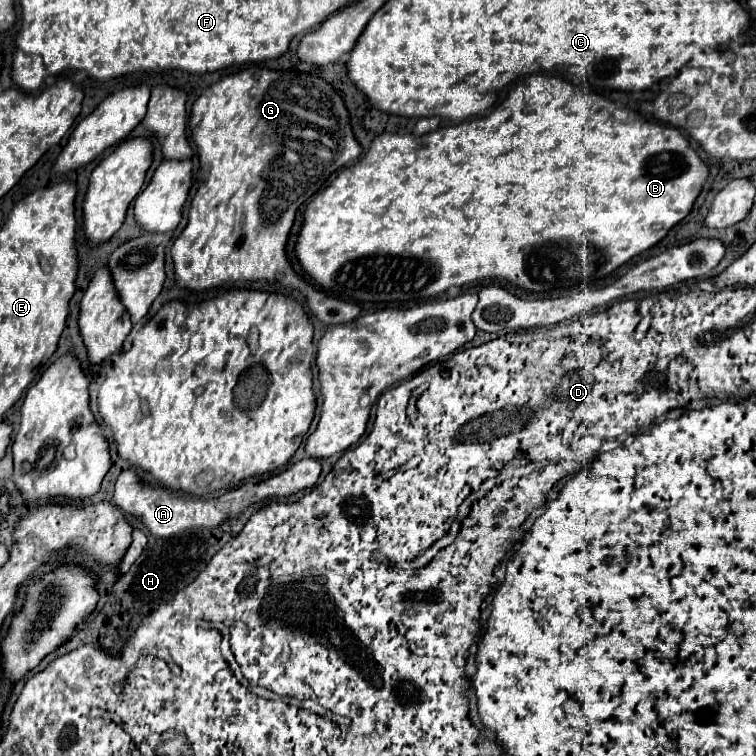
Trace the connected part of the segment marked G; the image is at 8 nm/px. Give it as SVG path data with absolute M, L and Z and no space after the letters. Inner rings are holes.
M248 65L238 73L226 75L222 77L218 83L212 83L192 105L192 115L190 115L190 129L192 129L192 139L196 143L198 155L200 155L200 169L198 169L198 179L200 179L200 187L198 193L192 201L190 207L190 215L188 215L188 225L182 231L182 235L174 241L172 245L172 259L174 259L174 275L180 287L192 289L192 291L204 291L210 287L220 287L220 285L234 285L236 281L278 281L284 287L294 287L300 293L304 293L308 297L308 305L312 309L312 313L324 321L324 323L334 323L334 325L342 325L342 323L350 323L352 319L356 319L360 315L360 305L356 303L348 303L348 301L340 301L336 297L328 297L322 291L318 291L312 283L308 283L304 277L300 277L294 269L292 263L286 255L286 243L296 219L296 213L300 209L300 205L304 201L308 201L314 193L320 191L320 187L332 177L332 173L336 173L338 169L346 167L348 163L356 161L362 153L362 147L358 145L354 133L352 133L352 125L350 125L350 113L344 105L344 99L332 89L330 83L326 83L322 77L312 75L312 73L302 73L302 71L276 71L276 69L268 69L268 67L260 67L260 65Z

